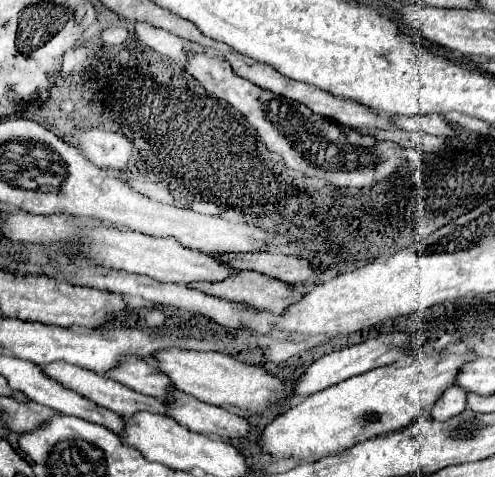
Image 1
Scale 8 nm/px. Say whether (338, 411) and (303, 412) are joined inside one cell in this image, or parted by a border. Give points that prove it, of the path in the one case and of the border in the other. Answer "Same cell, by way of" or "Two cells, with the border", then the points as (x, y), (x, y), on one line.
Same cell, by way of (321, 420)

